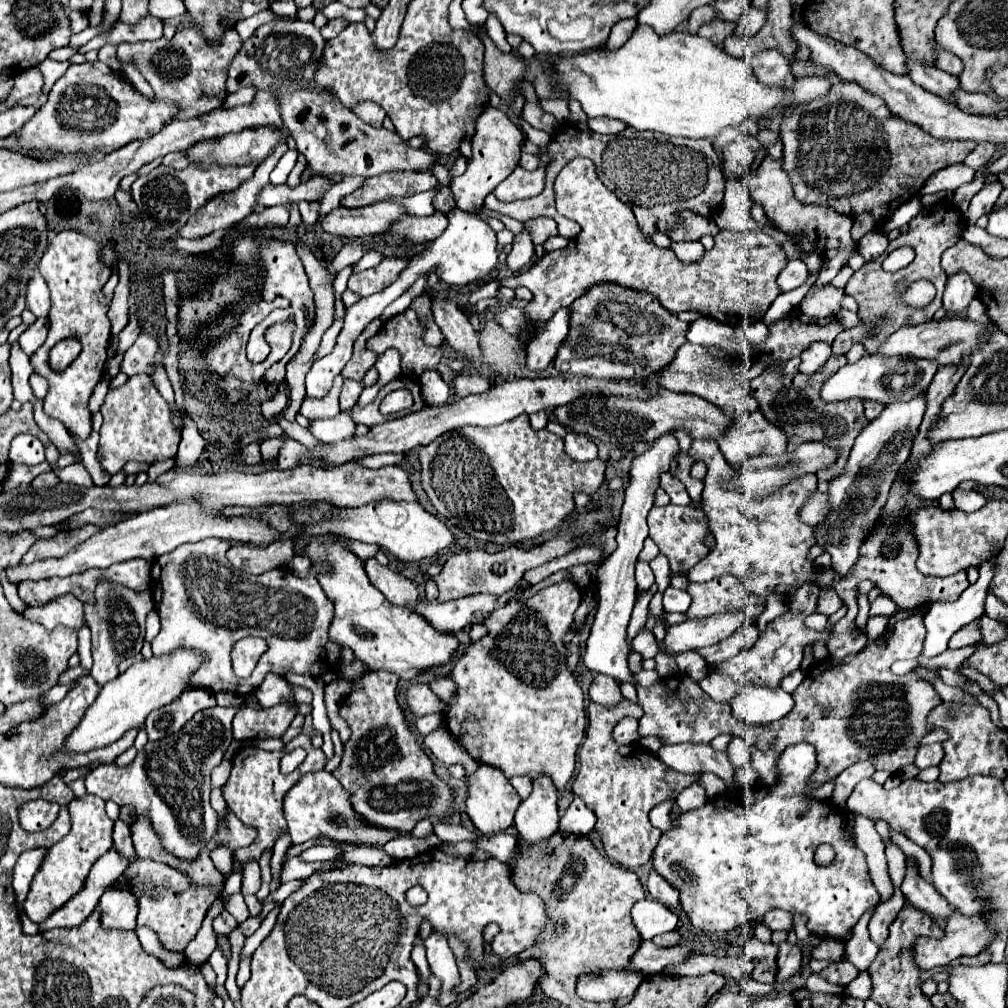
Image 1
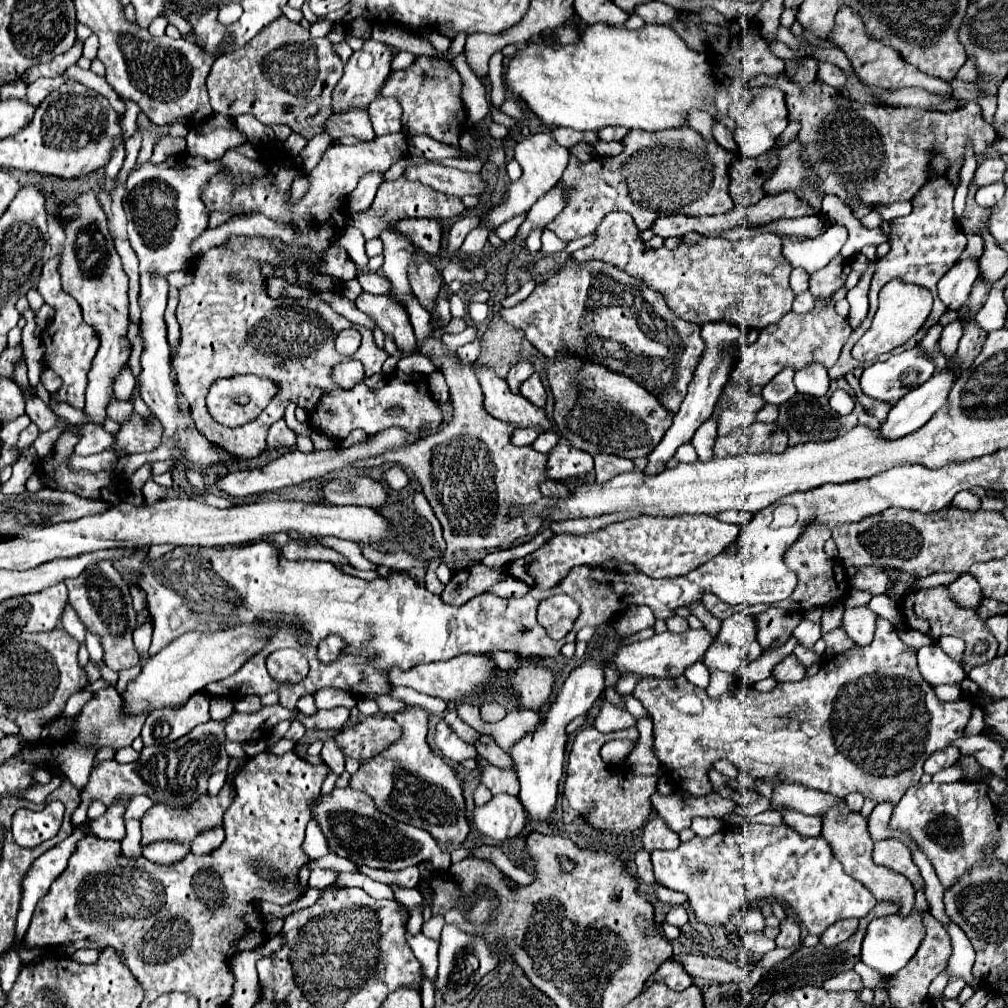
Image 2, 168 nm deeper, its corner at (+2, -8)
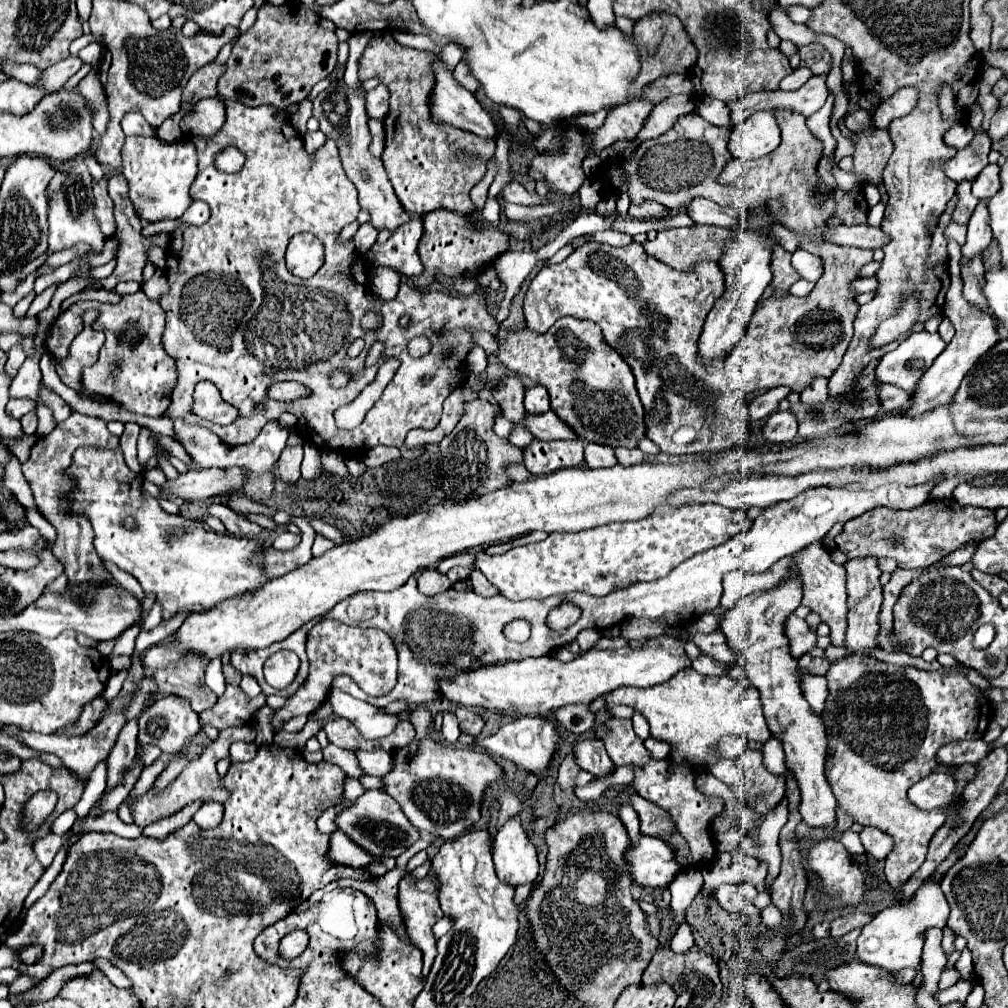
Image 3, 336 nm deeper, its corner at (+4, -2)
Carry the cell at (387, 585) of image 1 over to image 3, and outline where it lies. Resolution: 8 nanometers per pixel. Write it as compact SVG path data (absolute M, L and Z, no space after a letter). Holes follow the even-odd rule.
M282 532L276 540L274 540L274 548L276 550L282 550L282 552L286 552L286 550L292 550L292 548L296 548L300 544L300 534L292 534L292 532Z

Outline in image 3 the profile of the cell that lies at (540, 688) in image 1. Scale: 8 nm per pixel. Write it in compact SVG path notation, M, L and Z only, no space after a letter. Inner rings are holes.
M564 600L564 604L558 604L556 608L552 608L546 624L552 630L560 630L560 628L572 626L578 618L580 618L580 608L576 608L574 604L568 604L568 600Z

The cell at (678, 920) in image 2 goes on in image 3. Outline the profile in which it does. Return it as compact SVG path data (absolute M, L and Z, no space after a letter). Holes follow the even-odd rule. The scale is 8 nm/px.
M694 868L684 870L676 876L676 880L670 884L670 892L672 892L672 900L670 900L670 908L674 912L686 912L688 906L692 904L694 896L700 892L702 888L702 874L696 872Z

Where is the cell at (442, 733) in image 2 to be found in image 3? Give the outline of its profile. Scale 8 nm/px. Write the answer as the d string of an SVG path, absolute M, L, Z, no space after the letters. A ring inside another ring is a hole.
M444 712L444 722L442 722L442 734L444 734L444 740L448 744L454 744L460 736L460 730L458 730L458 722L456 718L450 714L450 712Z

